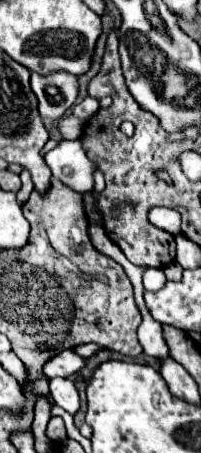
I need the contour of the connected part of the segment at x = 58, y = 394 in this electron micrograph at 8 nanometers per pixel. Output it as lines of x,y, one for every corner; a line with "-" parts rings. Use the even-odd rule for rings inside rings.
53,378
49,390
51,390
53,400
63,410
67,410
71,416
79,410
81,402
79,402
79,392
77,392
77,386
75,386
73,380
69,380
69,378

